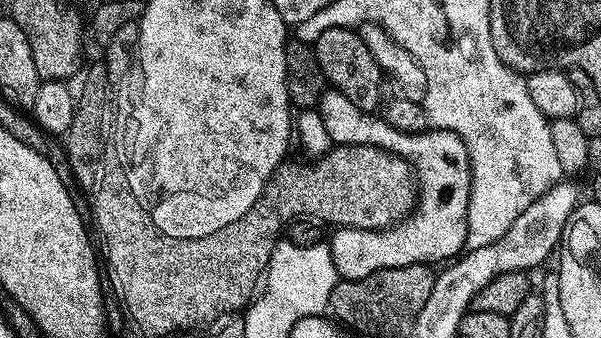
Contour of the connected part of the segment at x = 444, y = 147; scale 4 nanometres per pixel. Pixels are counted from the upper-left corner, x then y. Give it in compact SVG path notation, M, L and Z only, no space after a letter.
M335 89L325 90L318 110L333 144L374 146L404 159L411 167L418 192L411 212L383 230L341 227L331 232L330 246L337 276L340 279L357 279L378 269L415 263L437 265L457 258L465 250L464 241L468 232L472 166L466 145L456 136L456 132L429 129L402 133L379 114L358 109L358 105L352 104Z

